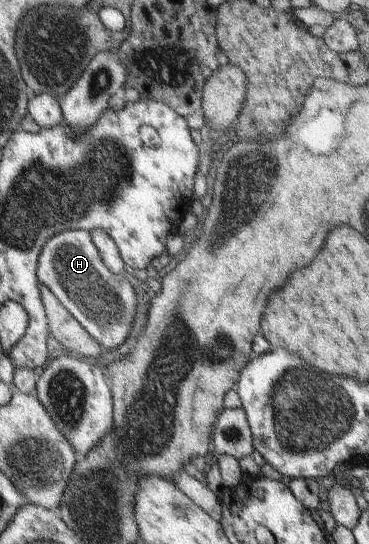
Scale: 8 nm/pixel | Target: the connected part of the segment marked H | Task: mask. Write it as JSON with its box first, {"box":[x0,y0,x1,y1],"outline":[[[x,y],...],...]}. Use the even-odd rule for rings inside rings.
{"box":[38,230,137,351],"outline":[[[69,230],[55,235],[44,247],[38,275],[108,351],[118,349],[127,341],[137,317],[137,291],[127,274],[113,273],[102,258],[92,232]]]}

